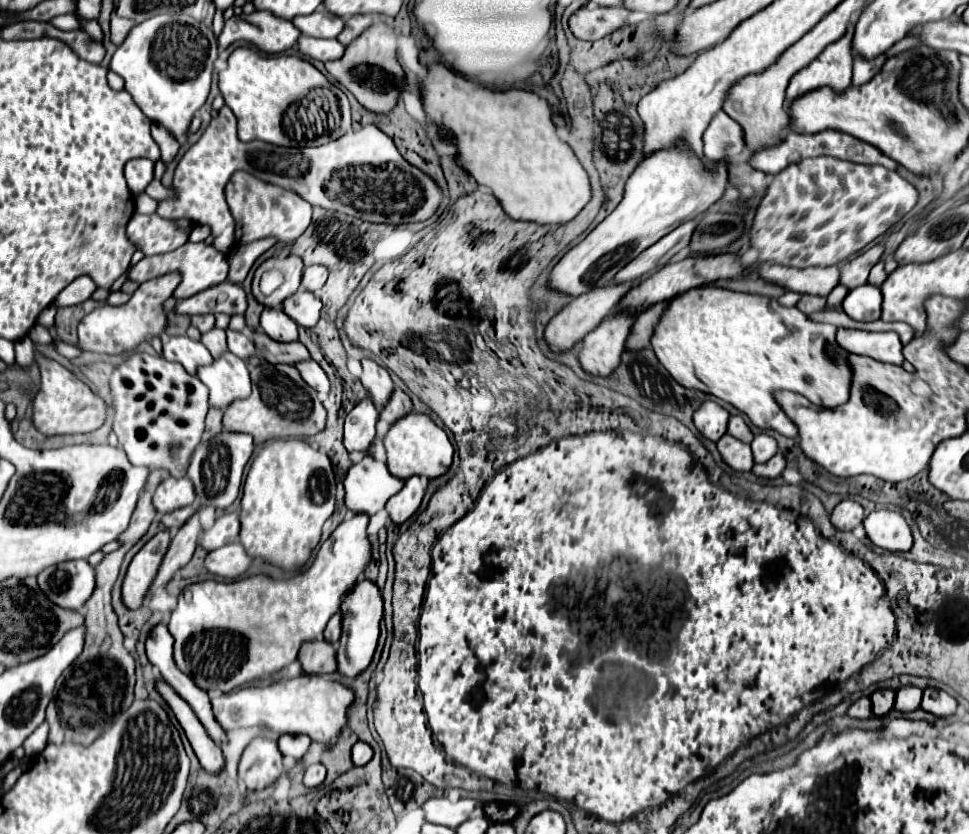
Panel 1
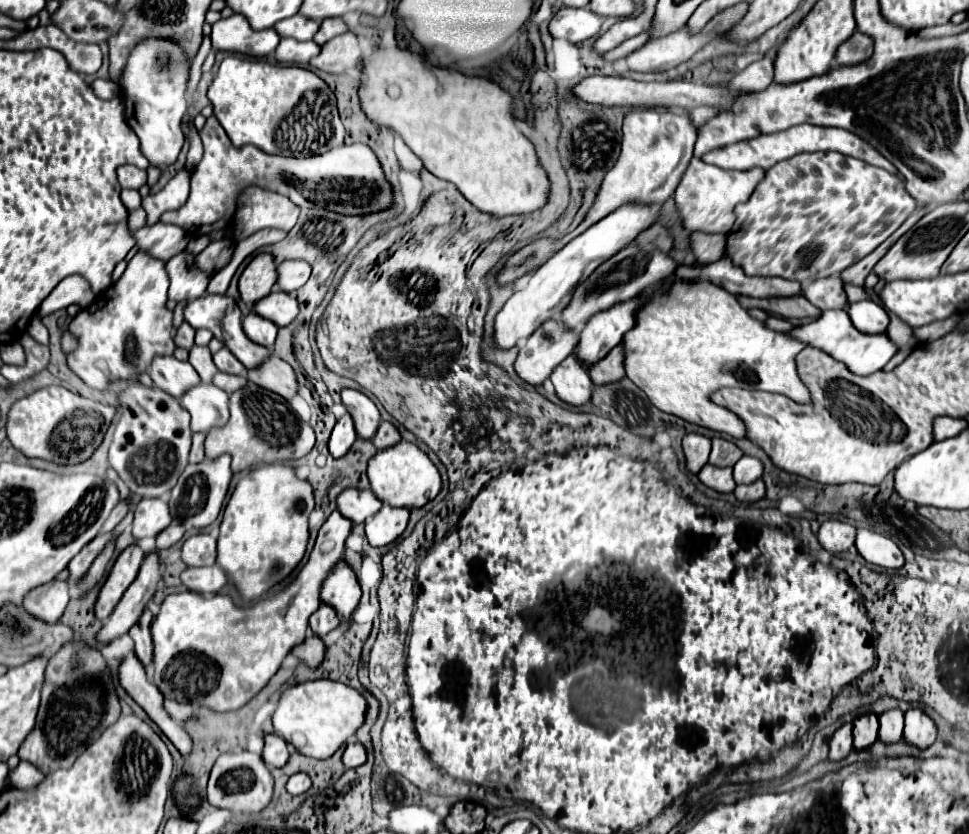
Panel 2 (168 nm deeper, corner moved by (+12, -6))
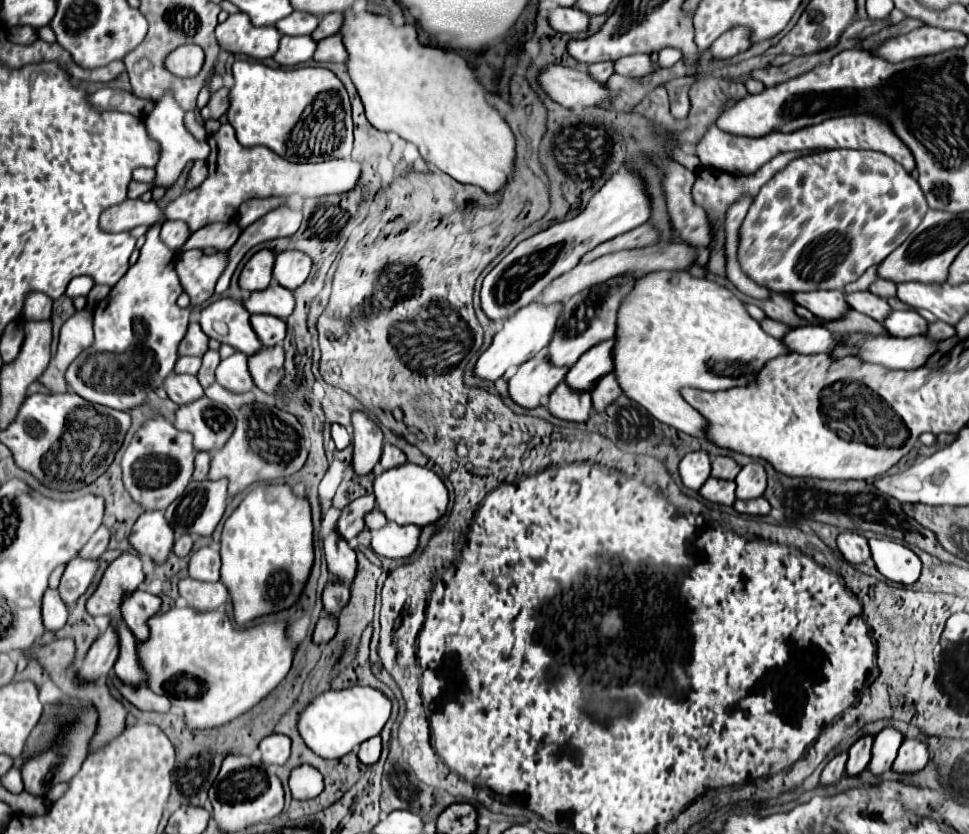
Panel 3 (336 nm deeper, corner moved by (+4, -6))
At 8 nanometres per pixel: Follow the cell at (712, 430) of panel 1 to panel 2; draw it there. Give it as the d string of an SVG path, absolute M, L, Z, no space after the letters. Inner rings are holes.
M688 433L682 441L684 455L686 455L686 469L690 473L698 473L706 463L710 455L710 437L702 433Z

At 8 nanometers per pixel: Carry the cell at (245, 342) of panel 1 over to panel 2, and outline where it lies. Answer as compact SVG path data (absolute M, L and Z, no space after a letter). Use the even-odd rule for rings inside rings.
M222 347L218 353L214 353L214 363L216 363L216 367L218 367L220 371L224 371L224 373L240 375L240 373L244 371L242 363L240 363L226 347Z

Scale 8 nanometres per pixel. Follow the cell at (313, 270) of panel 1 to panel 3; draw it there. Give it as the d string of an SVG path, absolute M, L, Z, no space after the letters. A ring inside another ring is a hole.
M290 249L290 251L282 251L276 255L276 263L274 263L274 279L294 291L296 287L300 287L308 275L310 275L310 269L312 269L312 259L298 251L298 249Z

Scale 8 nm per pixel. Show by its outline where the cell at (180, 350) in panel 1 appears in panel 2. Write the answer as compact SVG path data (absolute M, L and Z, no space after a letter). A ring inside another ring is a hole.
M158 355L150 365L150 377L156 387L174 397L182 397L190 387L198 385L198 373L188 361L180 361L174 355Z

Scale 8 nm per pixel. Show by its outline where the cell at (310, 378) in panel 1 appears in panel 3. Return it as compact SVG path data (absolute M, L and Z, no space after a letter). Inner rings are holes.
M280 345L262 347L258 355L248 357L248 367L256 387L274 395L284 377L284 349Z

